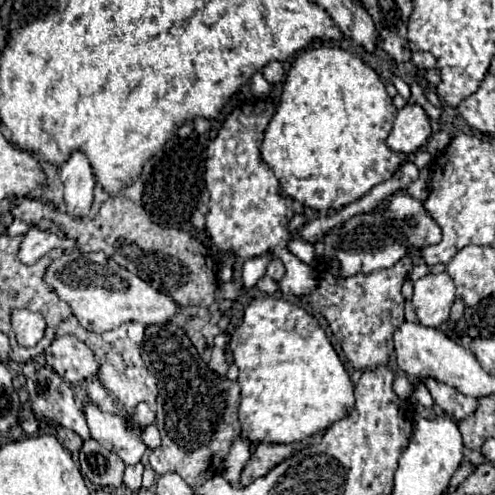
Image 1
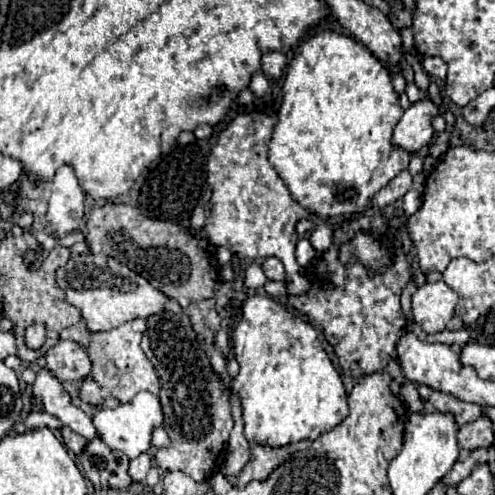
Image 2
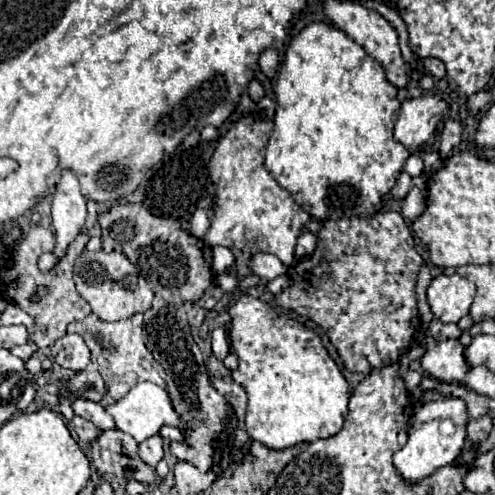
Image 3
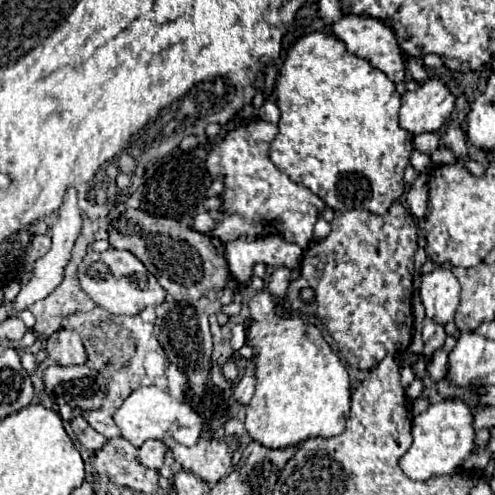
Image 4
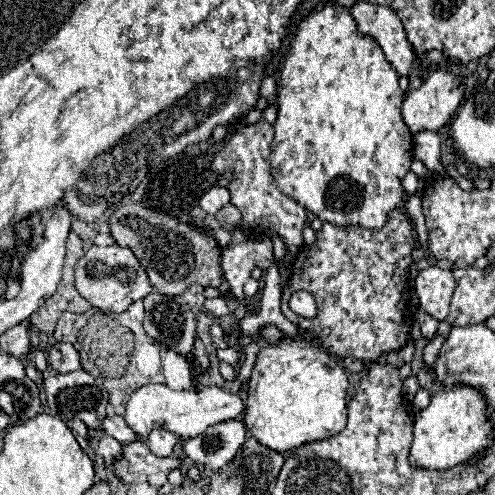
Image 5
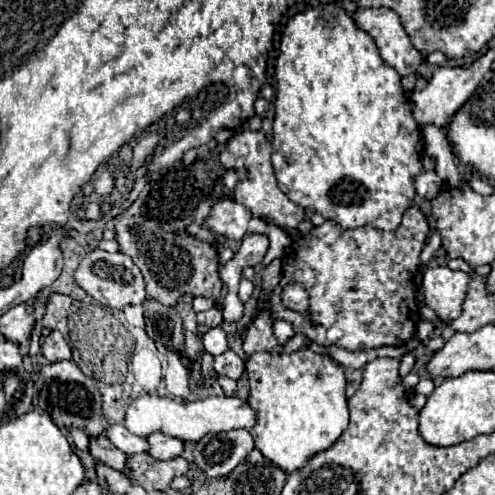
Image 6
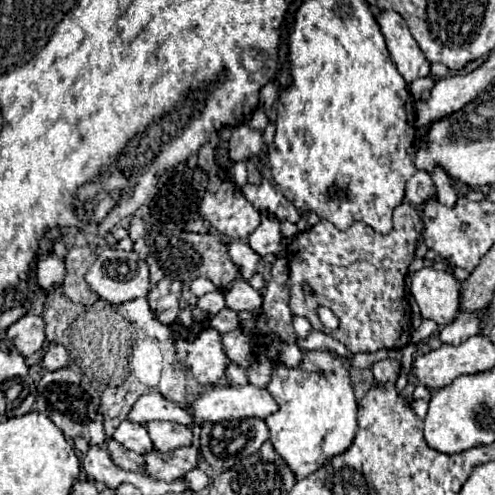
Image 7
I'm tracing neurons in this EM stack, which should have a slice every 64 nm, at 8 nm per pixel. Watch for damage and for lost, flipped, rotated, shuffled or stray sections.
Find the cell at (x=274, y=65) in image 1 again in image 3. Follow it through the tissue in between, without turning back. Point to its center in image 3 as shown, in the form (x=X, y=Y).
(x=269, y=60)

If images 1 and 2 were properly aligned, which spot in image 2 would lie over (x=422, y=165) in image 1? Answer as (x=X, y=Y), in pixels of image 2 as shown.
(x=416, y=172)

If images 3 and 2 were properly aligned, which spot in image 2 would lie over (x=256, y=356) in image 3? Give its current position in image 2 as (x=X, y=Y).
(x=259, y=358)

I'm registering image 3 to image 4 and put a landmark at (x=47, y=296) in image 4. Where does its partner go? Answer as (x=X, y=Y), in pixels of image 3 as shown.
(x=51, y=298)

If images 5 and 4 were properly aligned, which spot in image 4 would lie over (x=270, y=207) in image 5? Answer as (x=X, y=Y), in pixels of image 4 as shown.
(x=280, y=202)

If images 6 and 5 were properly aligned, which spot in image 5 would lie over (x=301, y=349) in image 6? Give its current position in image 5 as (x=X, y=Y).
(x=309, y=352)

